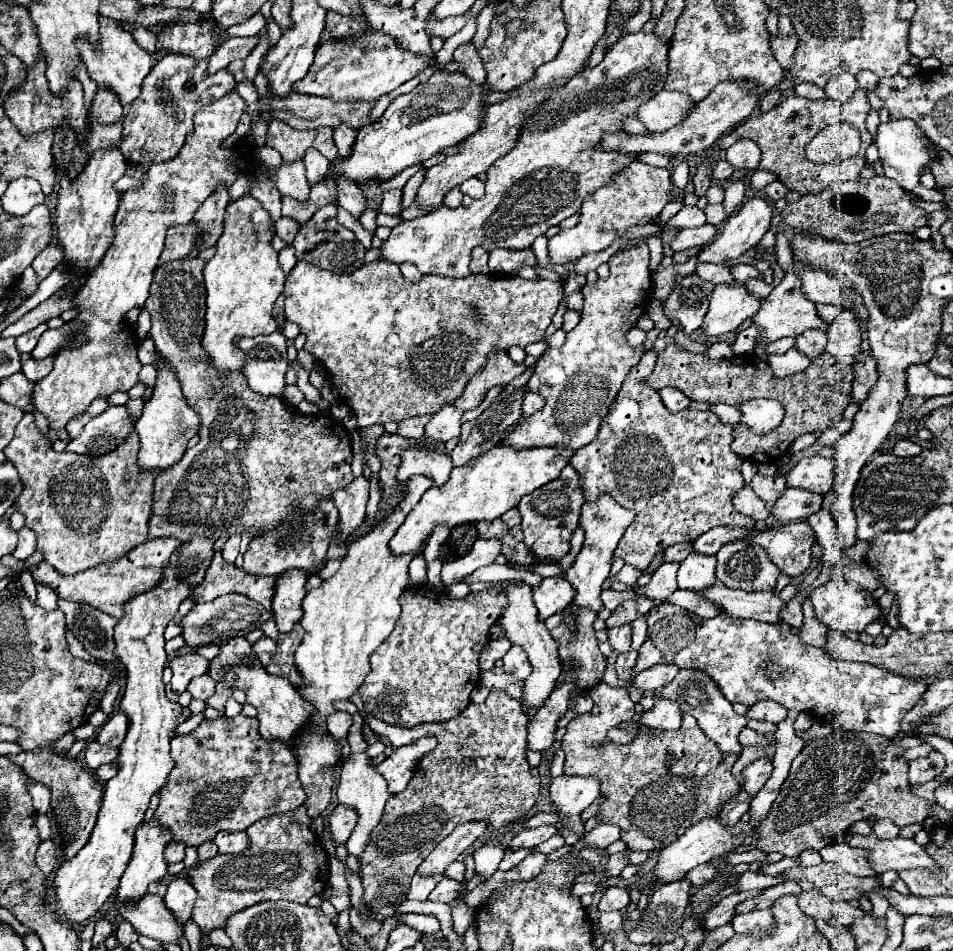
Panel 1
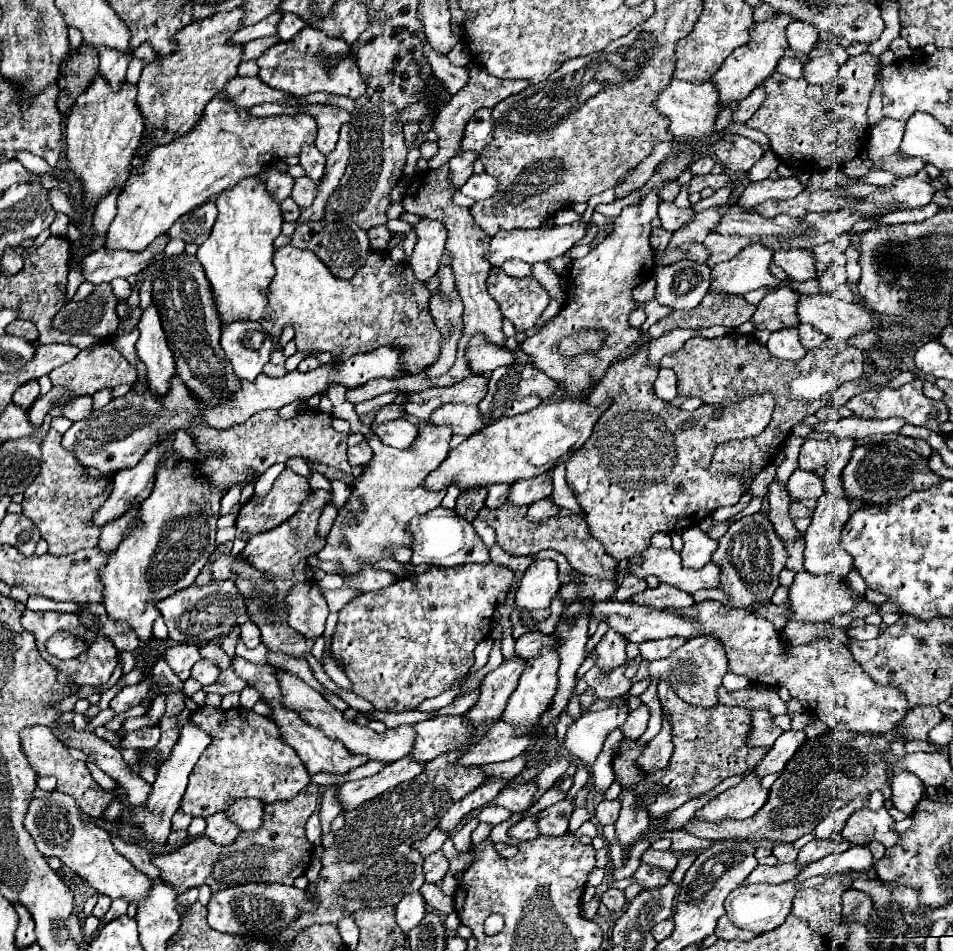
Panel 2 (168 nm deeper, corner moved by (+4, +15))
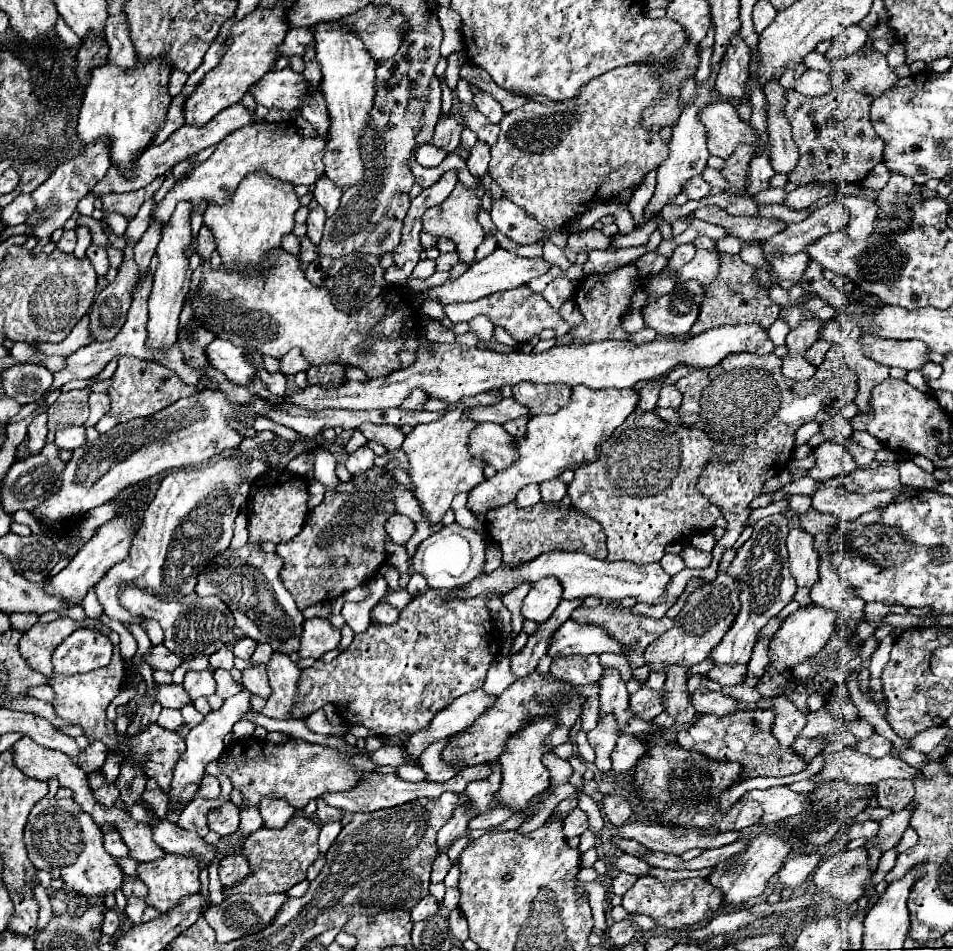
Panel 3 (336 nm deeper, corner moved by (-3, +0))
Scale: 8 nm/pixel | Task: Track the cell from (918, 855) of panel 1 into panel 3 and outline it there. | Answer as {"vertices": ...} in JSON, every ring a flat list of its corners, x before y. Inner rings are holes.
{"vertices":[[865,821,865,823,853,823,847,827,845,835,847,839,857,839,857,837,865,837,865,839,871,839,875,837,879,831,879,823,877,821]]}

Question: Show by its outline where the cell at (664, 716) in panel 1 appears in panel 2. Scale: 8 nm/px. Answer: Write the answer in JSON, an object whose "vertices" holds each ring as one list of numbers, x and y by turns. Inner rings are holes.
{"vertices":[[640,704,636,710,628,714,628,720,622,726,622,732,626,738,640,738,648,726,650,718,650,708,646,704]]}

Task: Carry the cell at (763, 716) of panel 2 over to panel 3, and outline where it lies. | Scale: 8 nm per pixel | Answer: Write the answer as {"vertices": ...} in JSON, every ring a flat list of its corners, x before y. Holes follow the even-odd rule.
{"vertices":[[785,695,773,699,773,711,775,711,773,735,783,747,793,745,799,731,807,725,807,715,801,713]]}

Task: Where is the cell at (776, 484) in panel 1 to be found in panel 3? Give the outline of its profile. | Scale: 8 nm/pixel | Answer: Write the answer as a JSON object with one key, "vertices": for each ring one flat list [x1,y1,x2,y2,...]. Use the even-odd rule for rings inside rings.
{"vertices":[[791,529,787,537,791,575,797,581,797,587,813,587,819,579,819,555,813,545,813,535,803,529]]}

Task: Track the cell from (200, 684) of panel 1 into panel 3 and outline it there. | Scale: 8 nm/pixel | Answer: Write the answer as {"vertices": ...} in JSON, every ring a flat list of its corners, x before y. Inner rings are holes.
{"vertices":[[217,669,213,675,215,675,215,681,217,681,217,695,221,699,229,699,229,697,233,697,235,693,241,691,239,683,229,675,229,671]]}

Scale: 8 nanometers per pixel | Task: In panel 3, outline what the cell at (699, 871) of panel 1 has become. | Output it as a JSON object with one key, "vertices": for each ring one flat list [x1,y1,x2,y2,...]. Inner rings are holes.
{"vertices":[[623,853,615,859,615,867,621,871,621,873,633,873,633,875,645,875,651,865,647,865,645,861,629,855,629,853]]}

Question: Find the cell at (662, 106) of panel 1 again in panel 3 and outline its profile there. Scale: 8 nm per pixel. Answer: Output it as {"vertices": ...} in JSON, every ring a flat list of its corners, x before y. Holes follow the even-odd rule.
{"vertices":[[717,101,701,111,701,121,709,131,707,147,711,155,729,159,737,145,751,145,753,155,761,155,765,145,749,121,743,121,731,103]]}

